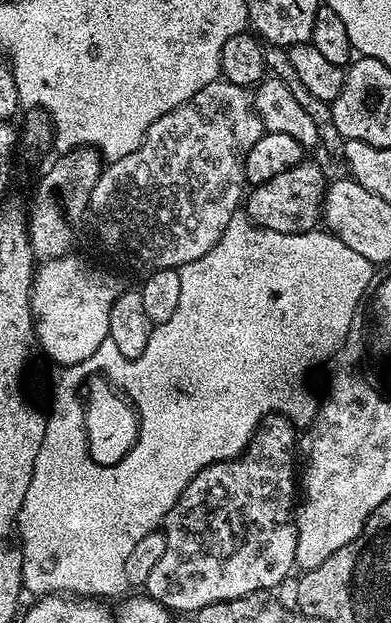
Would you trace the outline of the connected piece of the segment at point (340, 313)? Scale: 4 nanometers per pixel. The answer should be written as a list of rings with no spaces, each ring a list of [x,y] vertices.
[[[234,215],[233,220],[223,230],[219,242],[203,258],[199,258],[190,264],[184,264],[179,269],[179,306],[167,322],[154,327],[151,338],[147,342],[147,350],[139,354],[139,358],[128,361],[127,367],[130,373],[140,374],[144,368],[177,368],[177,372],[169,372],[163,378],[162,407],[161,407],[161,428],[153,424],[143,424],[144,419],[137,417],[137,440],[133,448],[122,460],[117,463],[117,504],[73,504],[73,500],[33,500],[33,492],[27,492],[23,498],[23,506],[17,511],[17,530],[23,550],[23,574],[21,582],[26,593],[34,592],[34,597],[52,596],[54,594],[72,594],[77,598],[98,598],[97,596],[117,596],[121,591],[130,587],[127,582],[127,558],[131,558],[131,550],[147,534],[158,531],[159,525],[164,521],[165,515],[173,509],[175,502],[183,494],[183,490],[203,470],[212,464],[218,464],[220,460],[234,460],[245,451],[248,443],[252,440],[261,421],[266,416],[274,414],[288,416],[296,425],[308,426],[312,424],[313,417],[319,406],[318,397],[313,397],[313,392],[309,389],[309,371],[316,366],[320,360],[328,361],[333,353],[337,351],[345,342],[345,337],[349,335],[349,327],[353,325],[353,315],[375,276],[375,265],[370,260],[363,258],[356,250],[351,250],[351,246],[346,246],[339,242],[337,236],[332,236],[328,230],[314,230],[311,232],[300,232],[299,234],[283,234],[278,236],[275,230],[267,230],[253,223],[244,215]]]

